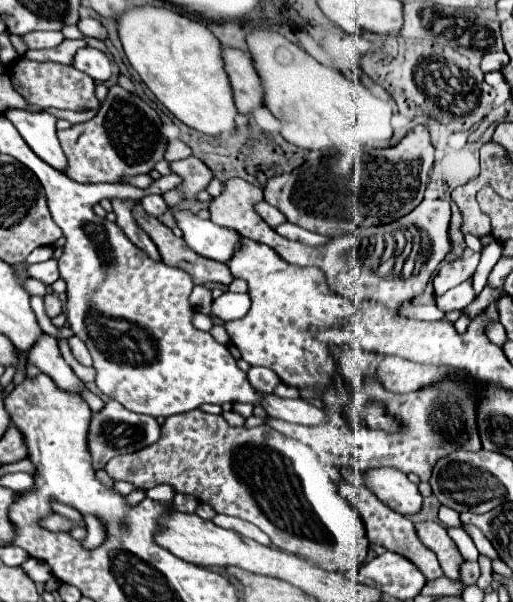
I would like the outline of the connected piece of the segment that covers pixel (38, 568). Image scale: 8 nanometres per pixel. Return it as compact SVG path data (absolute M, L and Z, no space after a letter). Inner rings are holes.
M29 558L29 560L24 562L21 567L24 572L37 584L44 584L47 580L53 577L50 566L35 558Z

